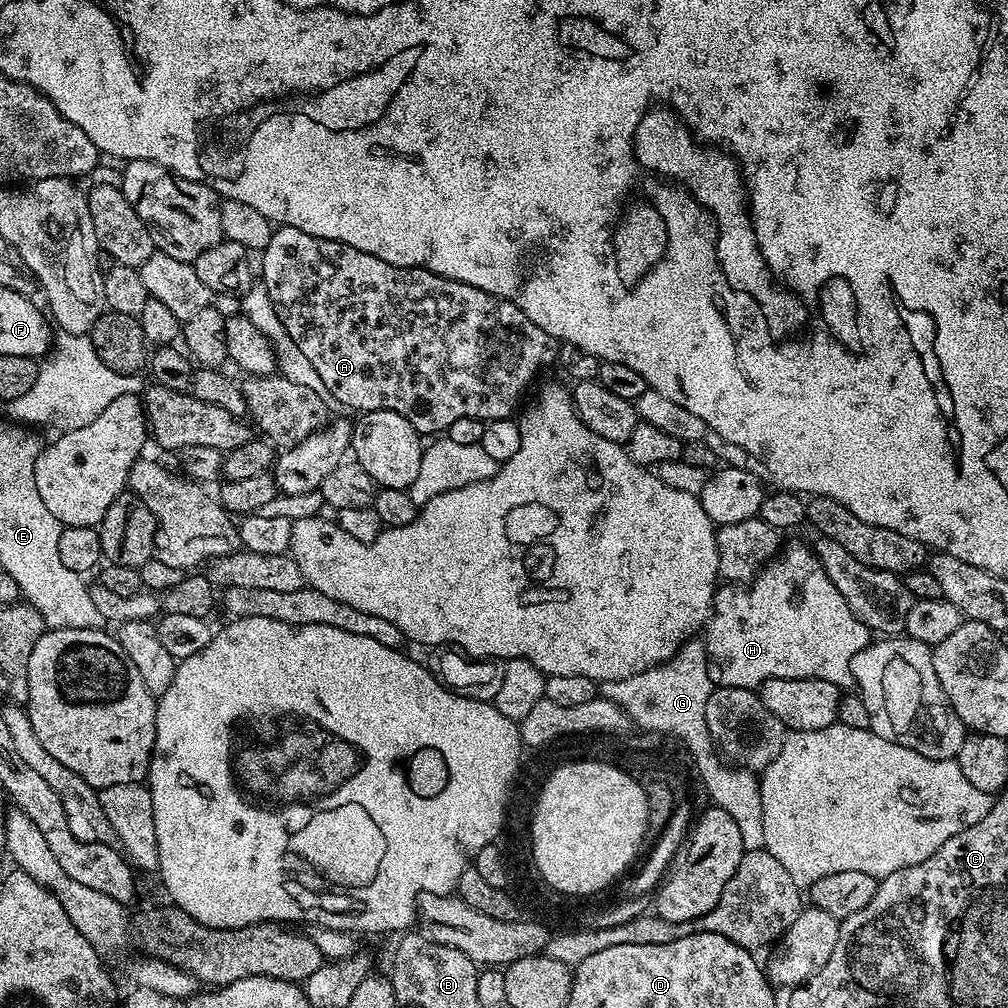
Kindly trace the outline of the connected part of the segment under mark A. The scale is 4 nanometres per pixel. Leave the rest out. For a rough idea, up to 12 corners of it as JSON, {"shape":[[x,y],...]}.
{"shape":[[277,227],[258,276],[329,397],[507,420],[557,337]]}

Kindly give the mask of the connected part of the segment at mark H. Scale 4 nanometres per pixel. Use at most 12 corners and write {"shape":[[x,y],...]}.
{"shape":[[788,545],[702,632],[713,685],[853,683],[868,647],[809,545]]}

